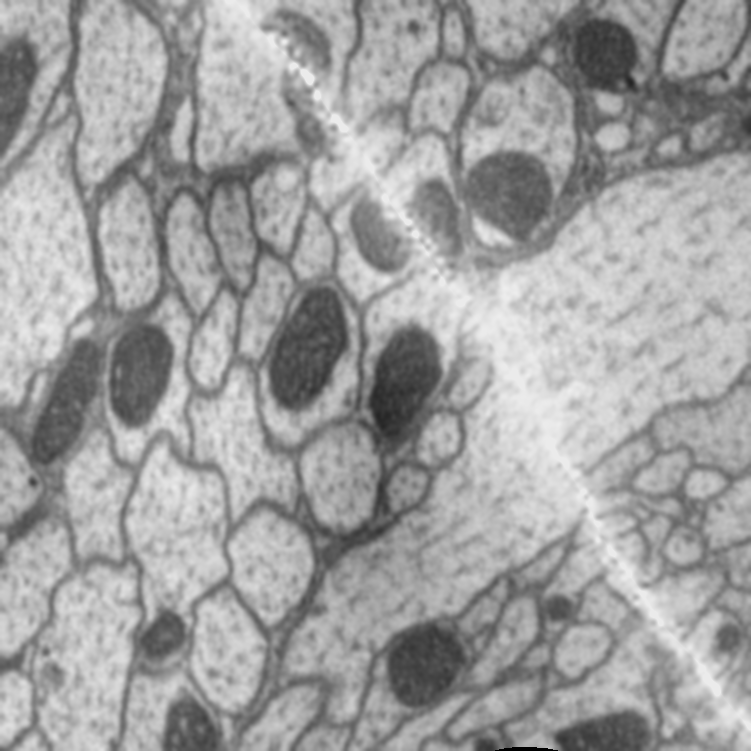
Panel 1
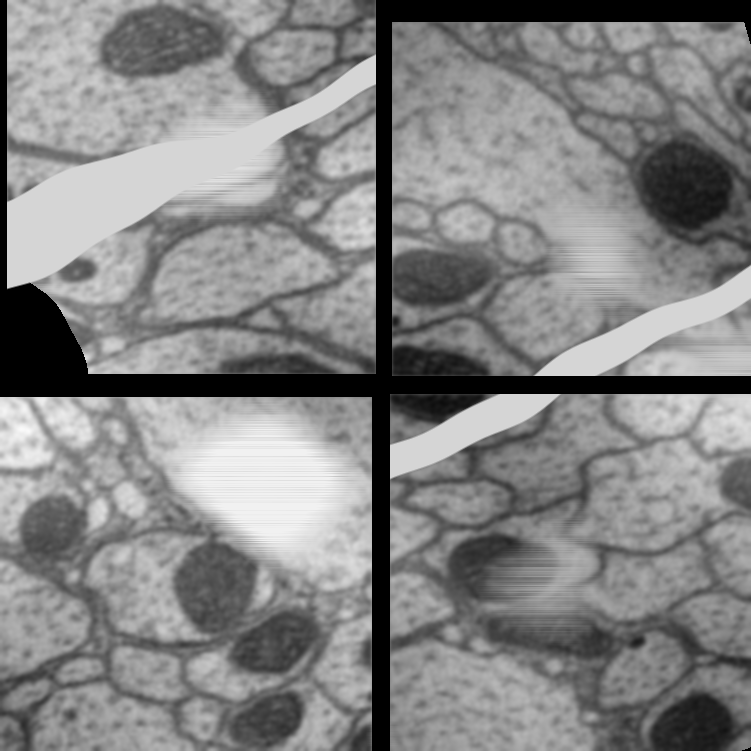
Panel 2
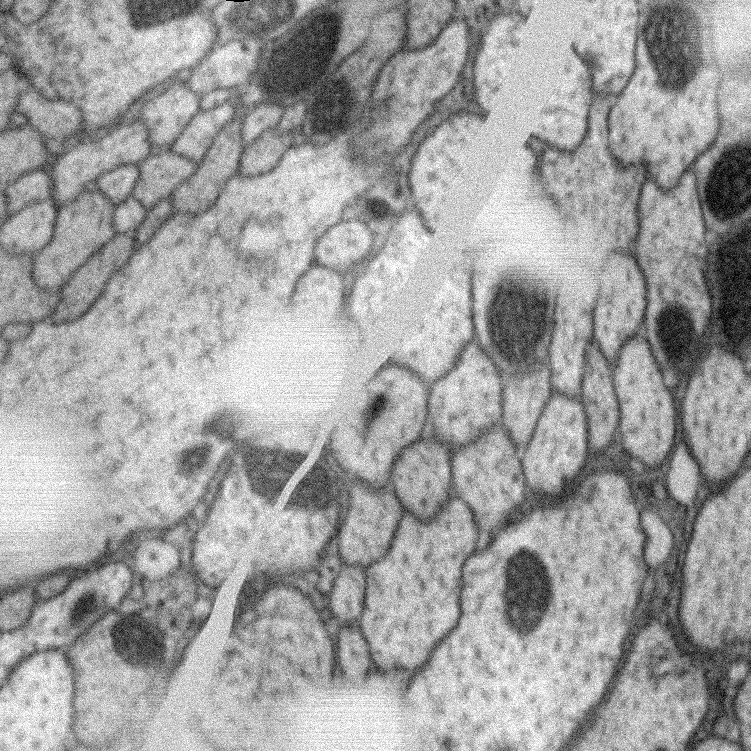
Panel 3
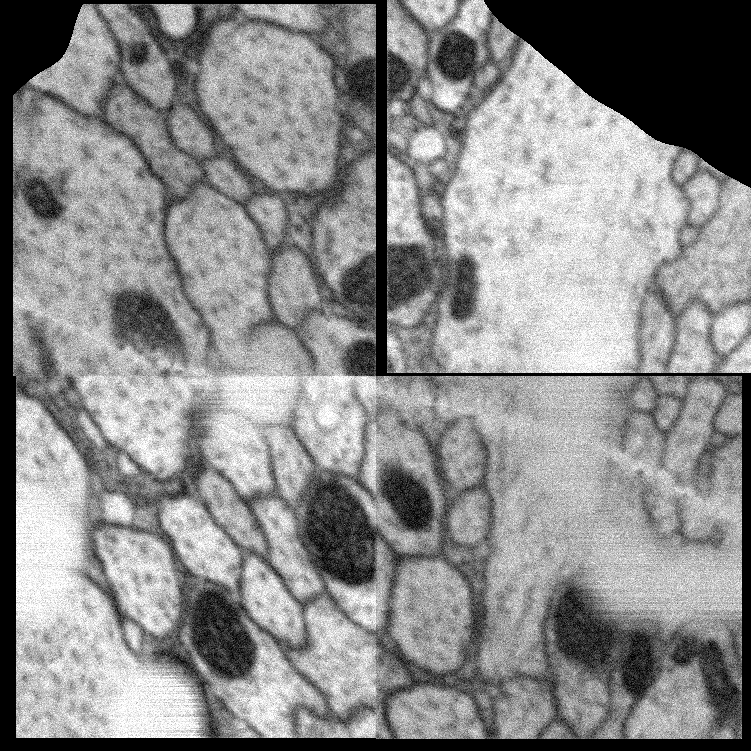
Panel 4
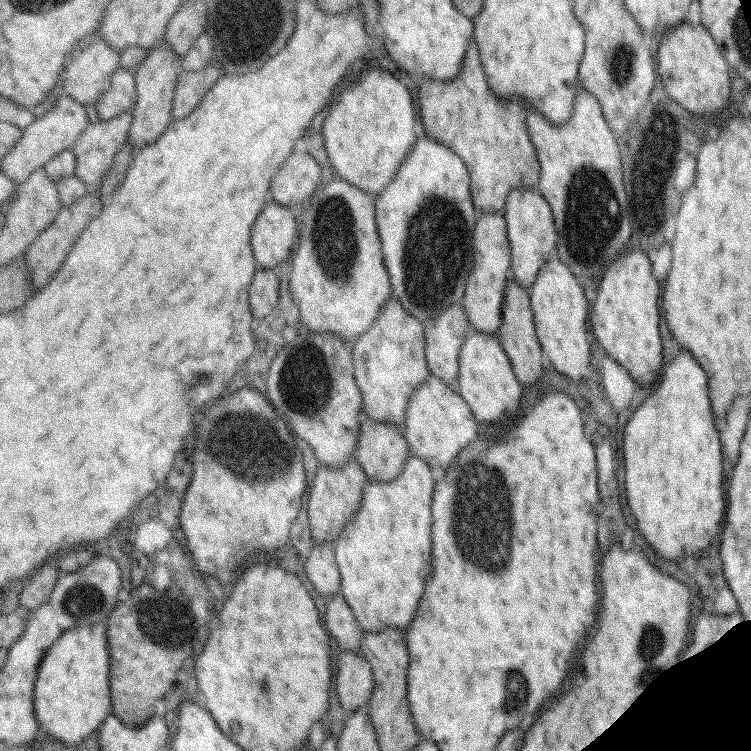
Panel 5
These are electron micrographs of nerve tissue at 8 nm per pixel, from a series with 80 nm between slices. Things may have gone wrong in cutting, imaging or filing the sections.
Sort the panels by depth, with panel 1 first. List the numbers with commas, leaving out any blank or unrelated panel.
1, 2, 5, 4, 3

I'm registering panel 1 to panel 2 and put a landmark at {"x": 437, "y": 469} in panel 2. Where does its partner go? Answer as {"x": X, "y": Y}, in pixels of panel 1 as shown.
{"x": 248, "y": 342}

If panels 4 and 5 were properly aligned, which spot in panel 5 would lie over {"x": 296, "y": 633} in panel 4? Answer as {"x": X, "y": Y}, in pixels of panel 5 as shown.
{"x": 518, "y": 178}

